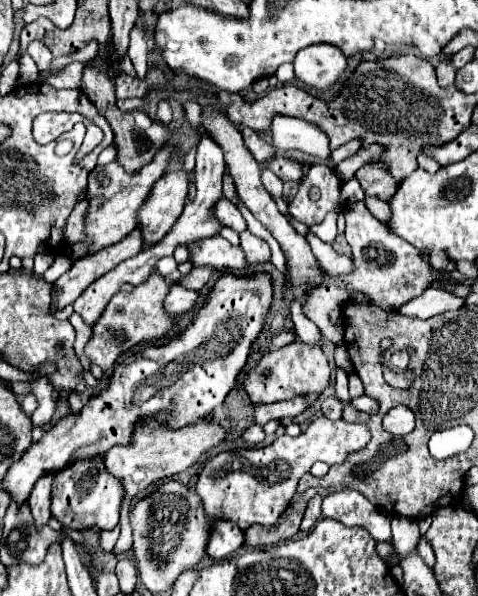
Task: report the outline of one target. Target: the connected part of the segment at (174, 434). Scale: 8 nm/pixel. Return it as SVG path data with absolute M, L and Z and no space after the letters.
M203 419L201 423L195 423L195 427L185 427L185 429L167 429L165 425L151 421L151 423L139 425L135 429L129 447L113 447L105 455L105 459L103 459L105 469L113 477L117 477L125 489L123 503L121 503L121 525L125 525L127 531L121 531L113 553L125 553L125 551L129 551L129 547L133 543L133 537L131 537L133 529L129 523L129 507L131 507L131 501L135 499L135 495L139 495L145 487L149 487L151 483L155 483L159 479L165 479L165 477L185 471L201 457L201 453L217 447L223 441L223 437L225 437L225 429L217 423L213 423L211 419Z

